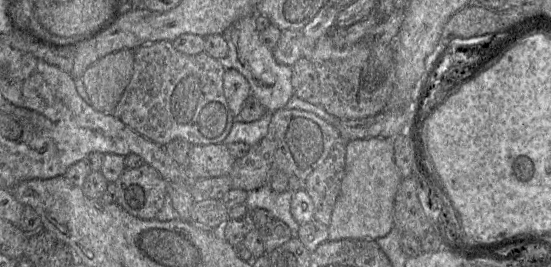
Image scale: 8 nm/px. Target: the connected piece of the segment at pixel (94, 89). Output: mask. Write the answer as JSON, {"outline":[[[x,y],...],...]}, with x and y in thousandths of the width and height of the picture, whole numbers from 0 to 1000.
{"outline":[[[243,187],[198,199],[163,243],[147,288],[165,397],[201,427],[241,277]]]}

